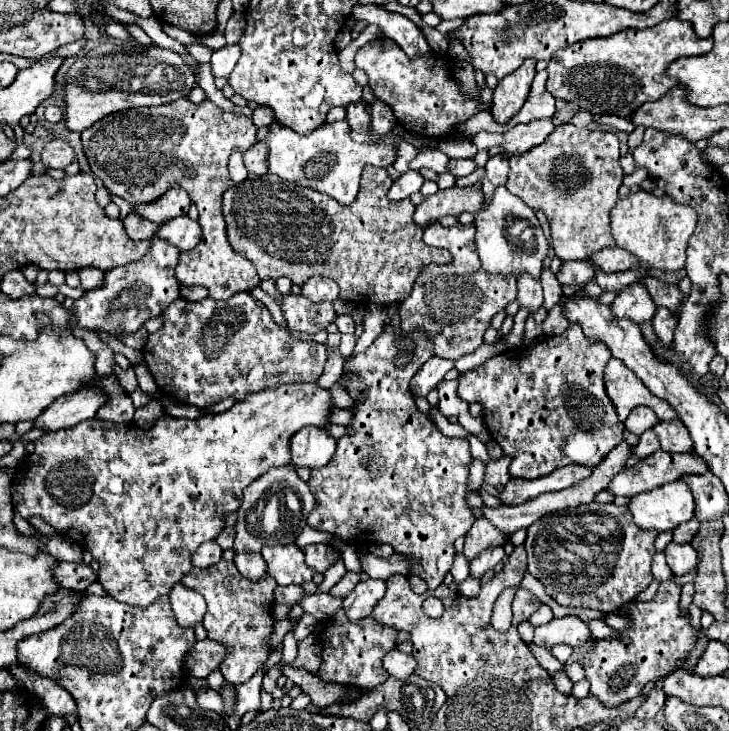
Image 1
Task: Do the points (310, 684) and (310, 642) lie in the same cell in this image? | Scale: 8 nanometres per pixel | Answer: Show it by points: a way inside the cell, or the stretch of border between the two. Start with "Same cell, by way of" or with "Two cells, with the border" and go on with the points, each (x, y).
Two cells, with the border (291, 665), (296, 668), (307, 670), (308, 672), (311, 672), (312, 674), (316, 675)

